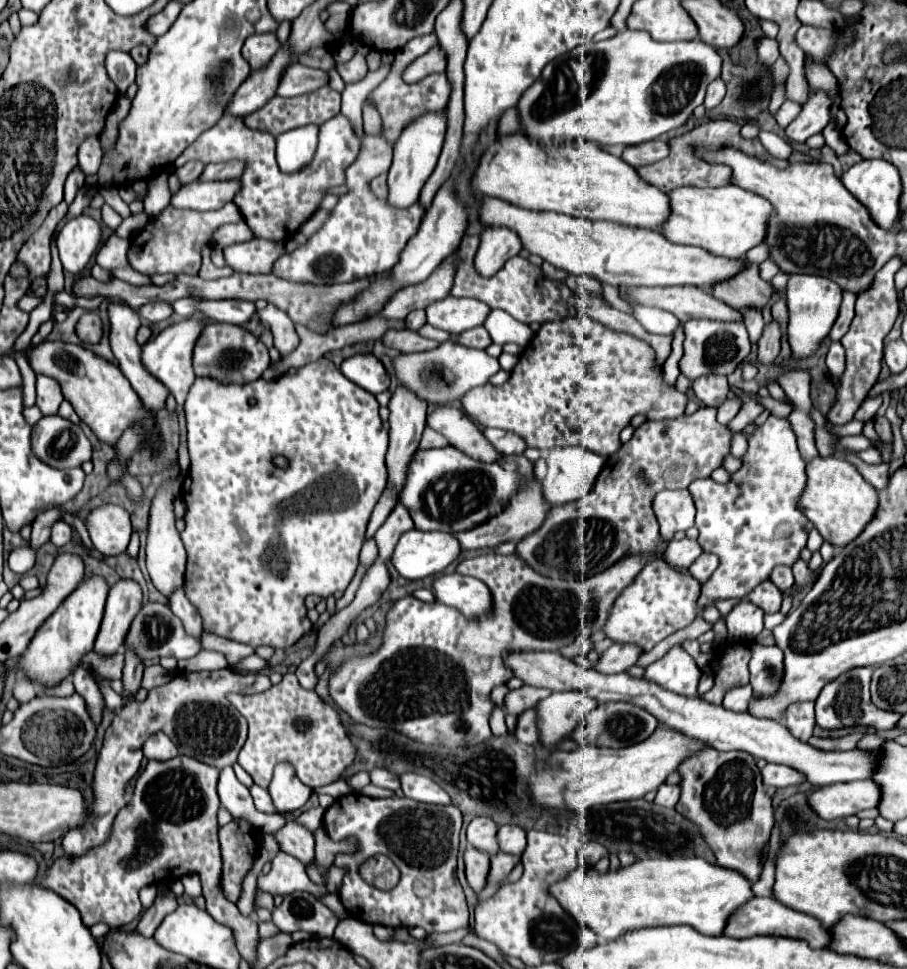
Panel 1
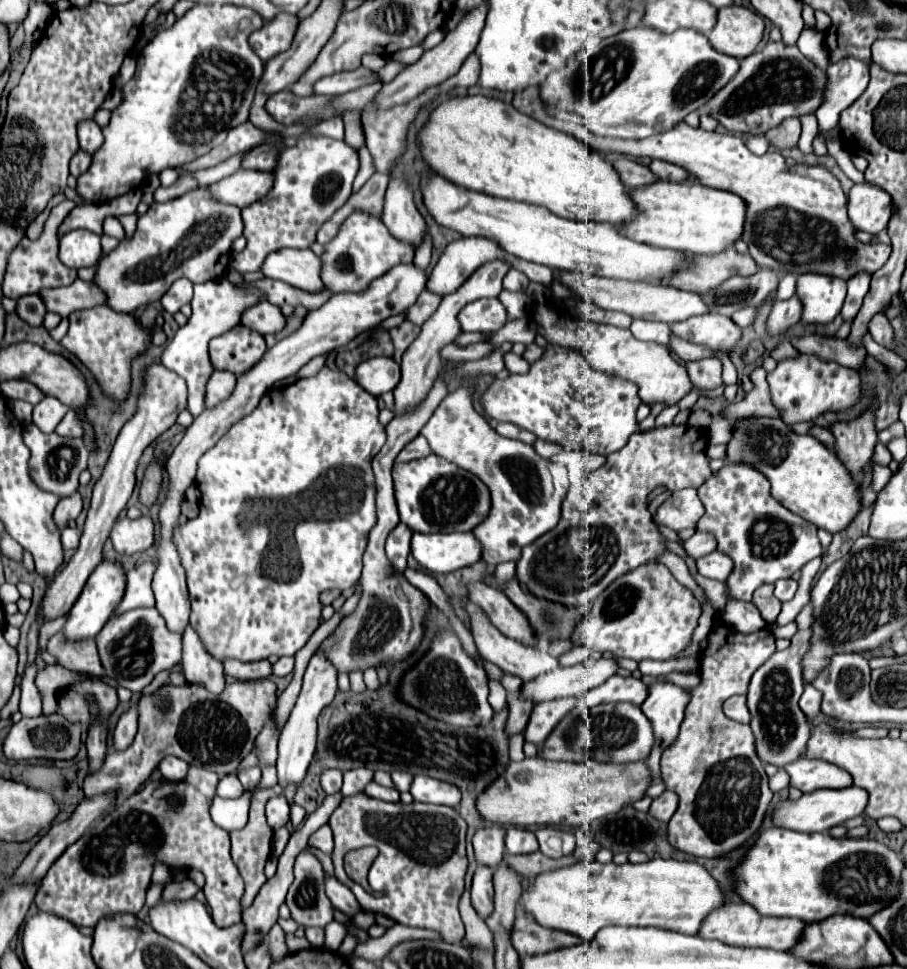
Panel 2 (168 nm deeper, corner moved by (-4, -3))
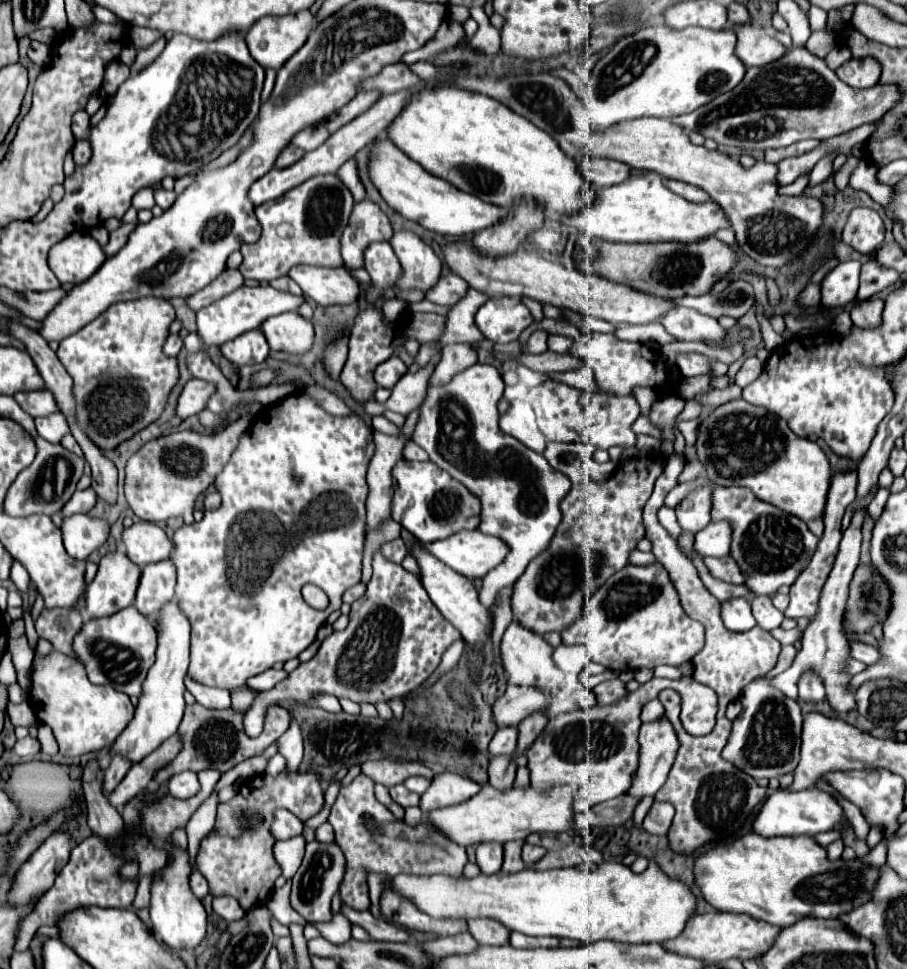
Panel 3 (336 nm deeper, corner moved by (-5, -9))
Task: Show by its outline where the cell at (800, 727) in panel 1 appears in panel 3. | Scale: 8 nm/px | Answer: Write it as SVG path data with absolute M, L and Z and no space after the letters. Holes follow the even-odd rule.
M806 672L800 678L798 688L800 688L798 698L804 700L804 702L820 702L820 700L824 700L824 686L822 686L822 682L820 682L820 678L816 674Z

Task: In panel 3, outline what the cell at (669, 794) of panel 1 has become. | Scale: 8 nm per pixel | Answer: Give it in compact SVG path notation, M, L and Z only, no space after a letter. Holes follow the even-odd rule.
M654 802L644 818L644 830L650 834L668 834L674 818L674 808L668 802Z

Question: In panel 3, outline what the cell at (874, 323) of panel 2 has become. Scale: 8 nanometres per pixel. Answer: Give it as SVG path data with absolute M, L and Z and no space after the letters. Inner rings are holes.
M880 298L876 300L864 300L852 308L852 322L858 328L878 328L882 320L884 302Z

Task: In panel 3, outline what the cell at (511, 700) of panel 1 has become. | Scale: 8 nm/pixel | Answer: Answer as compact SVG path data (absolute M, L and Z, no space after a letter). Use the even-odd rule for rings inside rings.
M516 726L498 728L498 732L494 734L494 738L490 742L490 754L492 756L510 754L516 748L516 740L518 740L518 728Z

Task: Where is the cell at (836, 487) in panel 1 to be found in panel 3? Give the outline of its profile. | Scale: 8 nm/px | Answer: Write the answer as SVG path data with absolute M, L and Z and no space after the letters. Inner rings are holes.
M732 400L718 406L702 418L696 448L712 484L746 486L760 500L778 506L804 522L824 516L824 500L832 480L830 462L824 450L816 442L796 436L786 420L766 408L748 404L746 400Z

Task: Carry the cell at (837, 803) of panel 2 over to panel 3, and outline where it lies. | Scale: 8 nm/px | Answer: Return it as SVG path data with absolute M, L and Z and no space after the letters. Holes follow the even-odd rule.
M808 788L800 792L788 792L788 790L776 790L772 792L760 814L754 820L754 832L760 836L772 838L772 836L816 836L820 832L834 830L844 822L844 808L838 804L838 800L820 790L820 788Z

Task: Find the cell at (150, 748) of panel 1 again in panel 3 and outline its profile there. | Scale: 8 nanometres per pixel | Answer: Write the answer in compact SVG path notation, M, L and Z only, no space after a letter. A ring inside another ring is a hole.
M180 772L168 780L168 790L174 798L190 798L198 792L198 778L194 772Z

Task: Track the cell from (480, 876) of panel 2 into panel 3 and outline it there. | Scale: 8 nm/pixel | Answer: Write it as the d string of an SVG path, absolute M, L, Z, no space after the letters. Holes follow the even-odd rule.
M470 918L468 920L468 928L470 928L470 934L480 944L486 944L486 946L508 944L510 930L504 928L504 924L500 924L498 920L492 920L492 918Z

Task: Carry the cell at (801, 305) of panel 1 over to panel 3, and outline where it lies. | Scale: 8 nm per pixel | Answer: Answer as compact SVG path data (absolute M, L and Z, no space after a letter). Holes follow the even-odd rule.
M840 262L826 278L820 282L820 306L822 308L836 308L846 306L854 300L858 290L858 274L860 262Z

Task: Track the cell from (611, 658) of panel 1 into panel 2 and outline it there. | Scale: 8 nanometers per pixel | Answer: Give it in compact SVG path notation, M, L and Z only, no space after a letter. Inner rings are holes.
M595 660L587 664L577 664L571 668L557 666L551 672L545 672L531 682L521 686L521 698L531 700L533 704L545 700L557 700L567 696L581 696L585 690L591 690L603 684L609 676L617 672L615 660Z

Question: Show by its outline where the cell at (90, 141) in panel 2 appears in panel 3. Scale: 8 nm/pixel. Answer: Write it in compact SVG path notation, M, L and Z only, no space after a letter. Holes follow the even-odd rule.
M84 110L74 114L74 118L72 118L72 132L74 132L76 140L88 140L88 134L90 134L90 116Z

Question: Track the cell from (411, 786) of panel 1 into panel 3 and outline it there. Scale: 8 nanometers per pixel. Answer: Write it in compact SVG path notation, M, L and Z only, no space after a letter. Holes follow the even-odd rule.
M442 772L430 780L428 790L420 796L420 810L428 814L430 810L436 808L454 806L472 798L476 792L480 792L480 786L474 780L458 774Z

